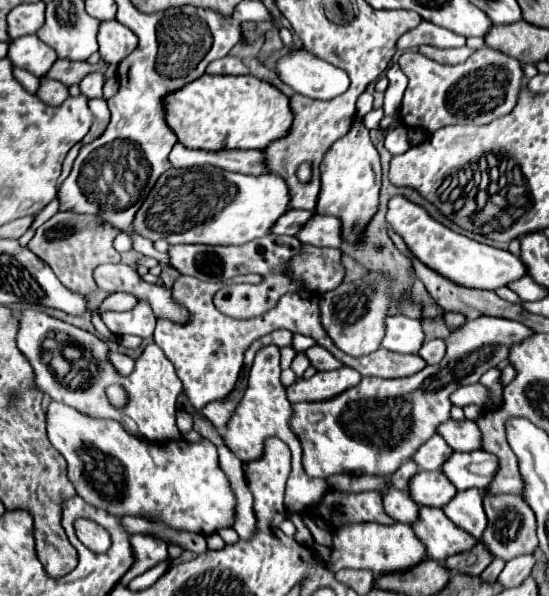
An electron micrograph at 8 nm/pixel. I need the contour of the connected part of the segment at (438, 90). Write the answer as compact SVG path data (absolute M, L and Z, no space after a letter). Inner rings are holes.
M487 46L477 50L467 62L457 66L439 64L419 52L401 54L397 64L409 78L409 86L401 104L401 122L407 128L421 128L425 132L435 132L443 126L461 122L489 124L513 110L517 92L523 84L521 64L515 58Z

